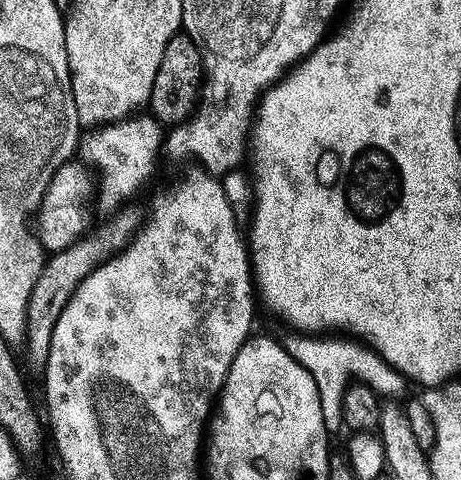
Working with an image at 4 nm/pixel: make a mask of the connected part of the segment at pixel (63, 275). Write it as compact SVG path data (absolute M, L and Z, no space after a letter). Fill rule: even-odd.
M126 205L121 208L113 217L107 227L102 227L98 232L87 234L85 237L67 247L64 251L55 251L45 260L40 277L34 283L34 288L30 294L30 300L26 306L26 334L24 336L24 348L26 347L26 357L31 365L42 369L45 368L48 349L52 341L52 329L60 313L66 308L66 302L72 297L79 283L84 277L95 274L94 263L102 263L118 254L136 232L143 226L144 211L138 207Z

